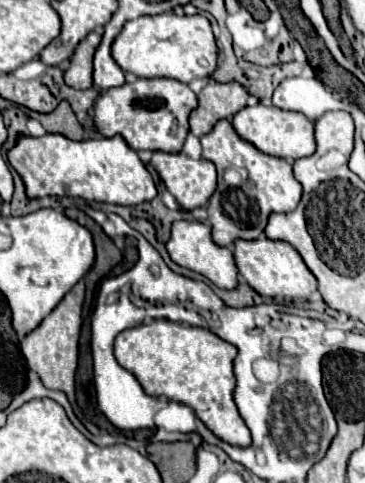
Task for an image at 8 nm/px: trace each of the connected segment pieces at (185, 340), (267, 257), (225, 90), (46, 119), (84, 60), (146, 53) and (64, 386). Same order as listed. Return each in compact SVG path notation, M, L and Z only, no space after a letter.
M156 319L154 323L148 325L138 325L132 329L122 331L116 341L114 341L114 355L118 359L118 363L132 371L134 377L140 381L140 385L144 387L144 391L152 397L168 397L172 401L184 403L188 407L194 409L194 413L224 441L232 443L232 445L240 445L246 447L250 445L250 431L246 427L246 423L242 421L236 403L234 403L234 387L236 387L236 379L234 379L234 357L236 357L238 349L230 343L226 343L224 339L220 339L218 335L214 335L210 329L202 329L202 327L186 327L180 323L172 323L168 319Z
M258 237L254 241L236 239L234 259L240 275L262 297L306 299L312 291L316 291L316 277L308 271L296 249L286 241L270 241L268 237Z
M210 79L208 85L198 93L198 107L190 113L190 133L196 137L206 135L218 119L238 113L244 99L248 99L248 93L240 83L216 83Z
M62 99L60 105L54 111L46 113L46 115L24 109L24 107L22 107L22 111L26 111L26 115L38 119L42 123L42 127L48 129L50 133L62 133L62 135L66 135L70 139L82 139L82 135L84 135L84 129L78 123L78 119L76 119L76 115L70 109L70 103L66 99Z
M92 31L74 49L74 55L70 59L70 67L64 71L64 81L72 89L92 87L92 55L94 55L94 49L100 43L100 37L102 35L98 31Z
M160 13L128 21L112 43L112 57L122 71L130 71L136 77L170 77L180 83L190 83L214 73L216 41L206 17Z
M78 281L64 299L56 305L56 309L34 329L30 331L22 343L20 349L24 353L24 359L32 371L38 373L42 383L48 389L64 391L70 399L74 399L74 373L78 367L78 337L82 327L82 301L84 301L84 281Z

